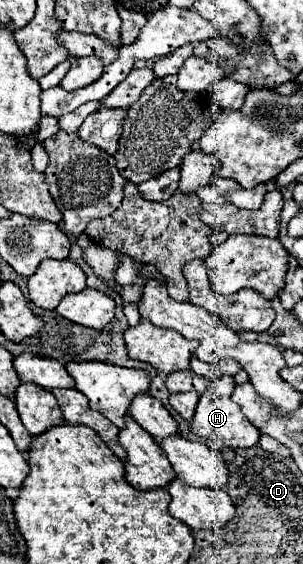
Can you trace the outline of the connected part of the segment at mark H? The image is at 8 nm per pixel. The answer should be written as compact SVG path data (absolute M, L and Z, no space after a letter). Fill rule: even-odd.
M223 375L209 383L207 391L199 397L195 415L191 419L191 433L205 439L221 439L227 447L253 447L257 445L257 427L245 419L241 407L231 401L235 391L235 379L231 375Z

